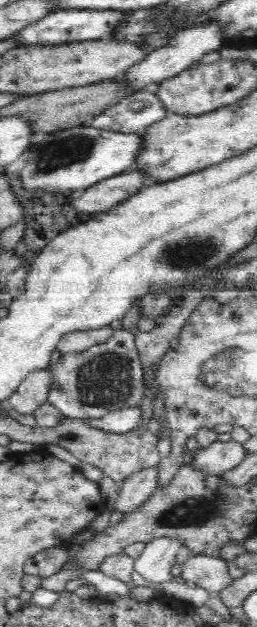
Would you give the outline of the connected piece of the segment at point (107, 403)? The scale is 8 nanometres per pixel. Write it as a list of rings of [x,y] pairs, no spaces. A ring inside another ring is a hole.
[[[121,328],[114,331],[105,343],[94,345],[82,353],[64,354],[58,363],[50,366],[52,377],[47,402],[56,406],[66,417],[84,420],[139,407],[144,401],[146,386],[135,337]]]

